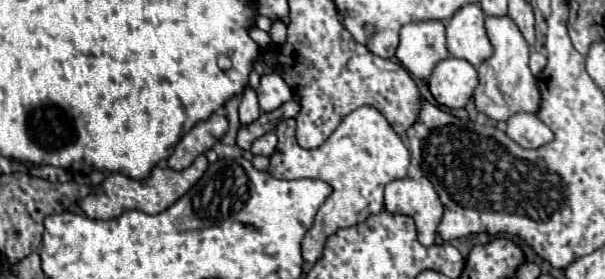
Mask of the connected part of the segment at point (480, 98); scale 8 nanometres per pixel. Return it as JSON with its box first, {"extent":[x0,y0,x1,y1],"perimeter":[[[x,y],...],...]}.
{"extent":[474,17,540,121],"perimeter":[[[486,17],[486,33],[492,41],[494,53],[478,67],[480,85],[474,91],[476,109],[486,113],[492,121],[506,121],[514,113],[536,113],[540,107],[540,93],[536,85],[536,77],[530,73],[528,67],[528,53],[530,45],[522,37],[520,29],[510,21],[510,17]]]}

